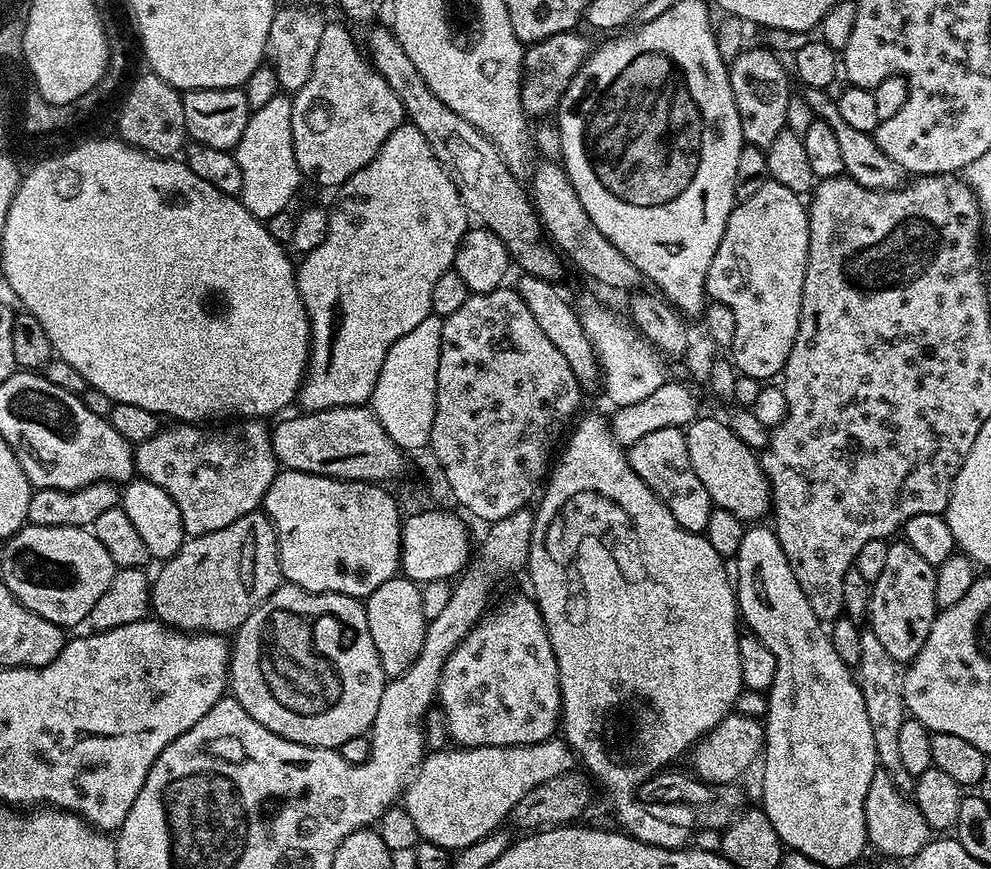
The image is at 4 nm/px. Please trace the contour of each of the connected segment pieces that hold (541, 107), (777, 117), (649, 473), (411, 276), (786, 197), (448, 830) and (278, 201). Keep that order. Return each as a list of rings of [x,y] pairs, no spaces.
[[[573,30],[554,34],[542,42],[527,45],[524,66],[520,73],[520,101],[529,117],[544,116],[547,112],[548,115],[555,113],[569,82],[576,77],[576,71],[588,59],[590,55],[588,40],[578,33],[579,31]]]
[[[749,46],[738,53],[728,64],[728,77],[730,78],[730,90],[734,94],[734,106],[738,106],[738,118],[742,126],[745,145],[766,150],[778,138],[780,132],[785,131],[786,110],[790,97],[788,90],[788,76],[784,73],[784,64],[777,53],[767,47]]]
[[[681,429],[654,430],[654,434],[646,434],[646,438],[634,442],[626,455],[634,474],[642,478],[642,482],[665,504],[670,514],[674,514],[682,527],[698,533],[707,529],[714,505],[710,494],[706,494],[706,486],[702,486],[698,474],[694,474],[694,466],[690,466],[690,454],[686,450],[686,438]]]
[[[405,122],[382,142],[378,154],[362,170],[358,170],[352,175],[345,184],[340,185],[338,189],[340,201],[328,212],[328,229],[326,230],[326,239],[322,246],[315,248],[313,252],[307,253],[304,260],[299,261],[296,268],[296,285],[298,294],[302,298],[302,306],[308,315],[310,330],[312,331],[312,352],[308,356],[308,371],[304,374],[304,383],[300,385],[298,393],[298,404],[305,412],[317,412],[327,408],[337,408],[338,406],[361,406],[367,405],[372,399],[372,391],[378,382],[378,374],[382,370],[382,362],[386,362],[386,354],[402,334],[410,334],[418,322],[429,319],[432,316],[432,307],[430,306],[430,294],[434,291],[434,282],[442,278],[456,263],[456,251],[462,242],[462,238],[470,227],[470,213],[466,205],[463,204],[459,196],[459,190],[456,189],[454,181],[447,168],[441,164],[431,150],[429,142],[426,140],[422,131],[415,128],[412,123]]]
[[[771,178],[764,183],[762,190],[758,190],[758,194],[754,194],[754,198],[741,200],[732,209],[722,242],[718,242],[718,250],[714,250],[714,262],[710,262],[704,286],[713,301],[734,310],[734,342],[730,360],[739,375],[768,382],[771,376],[779,377],[783,373],[786,358],[790,358],[790,350],[798,334],[809,246],[810,226],[805,201],[797,192],[786,190],[786,186]]]
[[[562,738],[522,746],[448,746],[425,755],[415,776],[409,780],[402,793],[402,805],[408,811],[408,820],[416,827],[420,840],[429,840],[449,850],[459,850],[497,831],[503,825],[500,823],[511,817],[514,806],[518,806],[518,802],[522,802],[522,798],[526,798],[534,786],[542,786],[542,782],[558,778],[558,774],[573,771],[577,764],[576,753]]]
[[[278,94],[266,102],[266,106],[255,109],[246,122],[246,130],[242,130],[242,138],[235,146],[234,155],[238,166],[242,166],[242,190],[239,201],[262,222],[267,222],[279,212],[289,211],[292,199],[300,188],[302,173],[294,158],[294,134],[292,133],[292,101],[287,95]]]

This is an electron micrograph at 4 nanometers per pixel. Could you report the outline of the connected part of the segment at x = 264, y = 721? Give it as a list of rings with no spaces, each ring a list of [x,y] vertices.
[[[281,583],[280,587],[275,588],[261,604],[246,618],[246,622],[242,622],[242,626],[236,629],[234,639],[230,644],[230,692],[237,702],[242,706],[242,710],[246,710],[246,714],[250,714],[250,718],[254,718],[254,722],[266,726],[266,730],[270,730],[274,734],[278,734],[282,738],[286,738],[290,742],[298,742],[302,746],[314,746],[315,748],[334,748],[339,750],[346,742],[350,742],[350,738],[358,738],[365,735],[371,729],[374,718],[378,714],[378,702],[382,702],[382,690],[386,683],[386,677],[382,670],[382,662],[378,658],[378,650],[374,650],[374,638],[370,638],[370,626],[366,622],[366,610],[364,604],[355,596],[347,596],[346,594],[338,594],[337,592],[308,592],[305,588],[299,588],[297,584]]]

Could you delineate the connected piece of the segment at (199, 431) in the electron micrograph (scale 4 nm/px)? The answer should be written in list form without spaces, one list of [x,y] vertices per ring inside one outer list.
[[[240,418],[225,424],[228,425],[217,432],[207,432],[204,429],[207,427],[192,422],[172,426],[176,428],[164,426],[154,434],[154,438],[148,438],[134,448],[136,472],[143,479],[154,482],[154,486],[162,486],[162,490],[174,498],[174,506],[178,506],[178,514],[182,514],[182,526],[188,536],[222,530],[222,526],[230,526],[230,522],[238,522],[238,518],[257,511],[263,505],[266,490],[270,490],[270,482],[274,482],[278,471],[272,433],[263,419]]]

